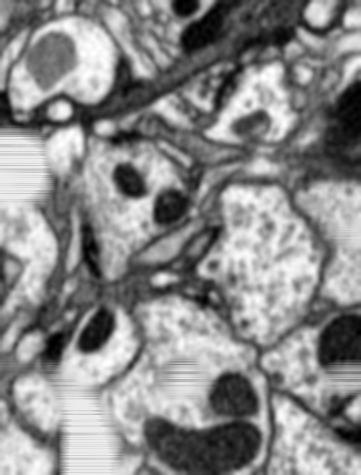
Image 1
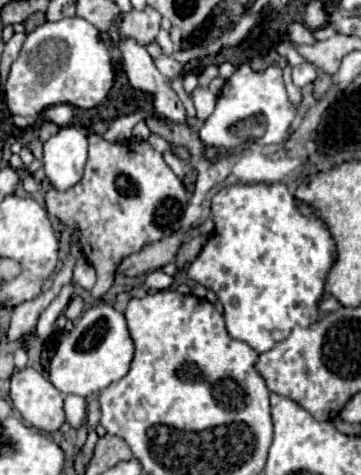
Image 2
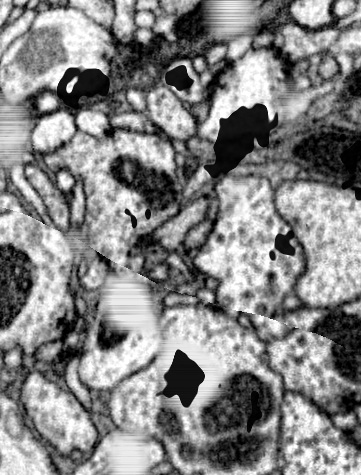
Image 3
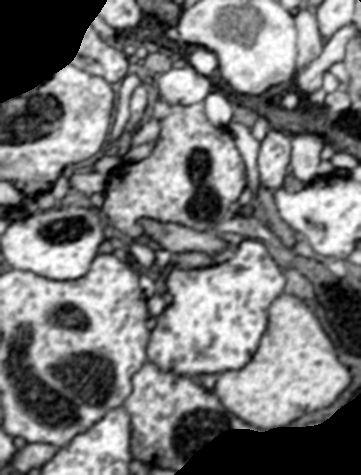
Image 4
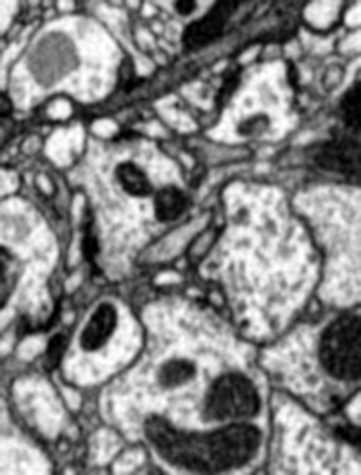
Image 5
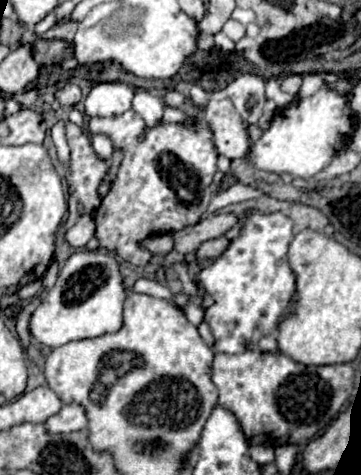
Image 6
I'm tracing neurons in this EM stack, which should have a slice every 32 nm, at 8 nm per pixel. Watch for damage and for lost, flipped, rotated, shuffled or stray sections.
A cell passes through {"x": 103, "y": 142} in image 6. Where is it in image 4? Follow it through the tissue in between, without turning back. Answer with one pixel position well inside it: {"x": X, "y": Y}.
{"x": 151, "y": 131}

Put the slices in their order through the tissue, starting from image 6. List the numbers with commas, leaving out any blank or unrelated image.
6, 3, 4, 5, 1, 2

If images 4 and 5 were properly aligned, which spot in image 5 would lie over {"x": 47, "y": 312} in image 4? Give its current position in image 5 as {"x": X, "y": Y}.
{"x": 154, "y": 388}

